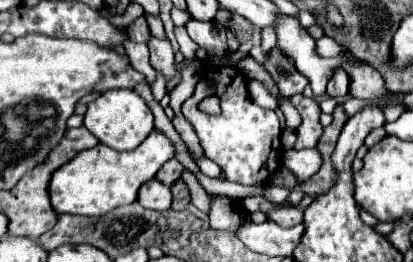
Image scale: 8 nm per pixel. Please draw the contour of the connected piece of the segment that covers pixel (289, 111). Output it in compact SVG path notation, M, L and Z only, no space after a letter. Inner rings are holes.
M284 98L282 102L280 102L280 110L284 112L284 116L286 116L286 128L290 128L290 130L296 130L298 126L300 126L300 114L298 114L298 110L288 102L288 98Z

